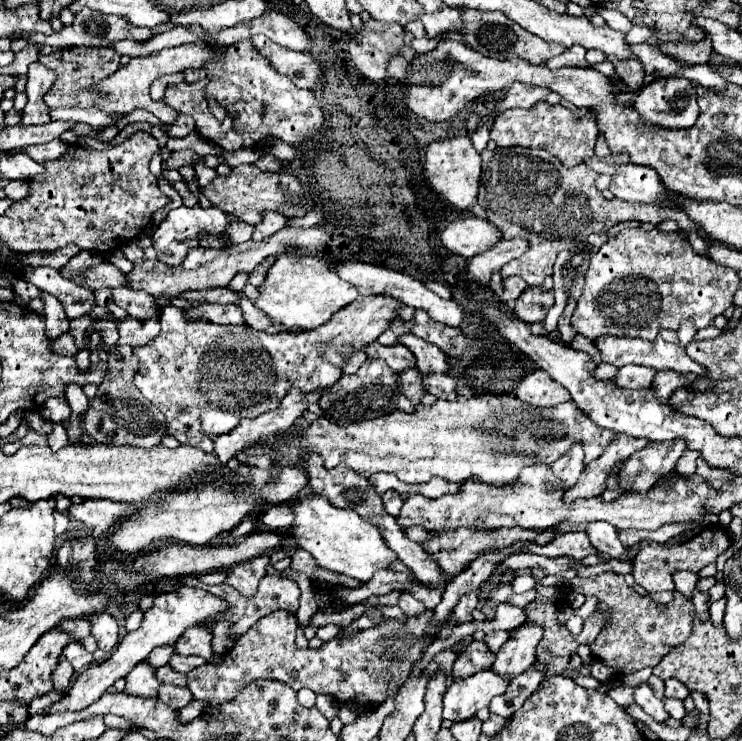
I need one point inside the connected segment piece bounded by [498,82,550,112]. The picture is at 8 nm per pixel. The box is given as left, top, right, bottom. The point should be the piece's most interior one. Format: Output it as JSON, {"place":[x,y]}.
{"place":[520,95]}

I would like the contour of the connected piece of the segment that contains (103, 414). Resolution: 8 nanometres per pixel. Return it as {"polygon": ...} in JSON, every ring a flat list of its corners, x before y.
{"polygon":[[114,346,108,354,108,376,98,386,94,400,84,416,84,430,102,444,128,444,138,448,152,448,166,436,164,414,150,404,134,386,134,374,138,372,140,358,130,346]]}

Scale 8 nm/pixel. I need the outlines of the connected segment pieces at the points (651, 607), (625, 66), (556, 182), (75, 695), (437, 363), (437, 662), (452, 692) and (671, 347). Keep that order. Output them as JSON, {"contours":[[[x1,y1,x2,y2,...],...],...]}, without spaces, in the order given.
{"contours":[[[602,574,598,578,578,578,576,576,572,580,572,590,584,596,596,596,600,600,598,608,602,610,608,608,608,612,612,612,612,620,616,622,604,628,596,636,590,650,596,658,610,664,618,674,634,672,648,662,656,666,662,660,662,656,668,654,670,648,674,648,676,644,682,644,692,634,692,620,696,614,694,604,676,590,674,590,676,598,674,602,668,604,668,608,658,608,654,600,650,600,648,596,646,598,640,596,634,588,626,586,624,576,620,574,612,574,612,576]],[[608,58,608,60,614,64,616,74,622,82,626,82,634,90,644,88,646,70,642,68,642,64,638,64,636,60,618,60,618,58]],[[512,146,512,148,498,148,494,152,484,150,482,154,482,182,480,182,480,194,478,194,478,204,484,208,486,218,490,224,498,228,504,240,510,240,514,236,520,236,528,240,528,250,502,266,500,276,520,276,526,280,528,286,540,286,546,276,552,274,554,260,560,250,570,250,578,242,586,240,594,232,606,232,612,228,616,222,622,220,638,220,638,222,650,222,650,224,660,224,664,220,674,220,682,230,686,232,698,232,700,226,696,222,688,220,686,212,680,212,680,208,662,208,662,206,652,206,652,204,642,204,642,202,628,202,628,200,606,200,602,192,596,188,596,178,598,174,590,170,586,164,578,166,564,166,556,156,550,156,550,152,544,150,532,150,532,148,522,148,522,146]],[[182,586,174,592,164,592,164,594,158,594,154,598,154,604,144,612,144,618,142,618,142,624,138,630,134,632,128,632,122,642,116,646,116,650,112,652,112,656,102,662,102,664,96,664,88,670,84,670,76,682,72,684,70,688,70,696,68,692,64,694,64,698,56,704,52,704,46,712,66,712,66,710,72,710,72,712,78,712,78,710,84,710,88,708,92,702,96,702,116,680,124,678,136,664,140,664,142,660,146,660,146,656,158,648,158,646,174,646,176,640,192,626,196,624,202,624,206,620,222,620,224,614,228,610,228,602,220,596,214,596,206,590,200,590,200,588,194,588,194,586]],[[414,334,404,336,404,340,400,340,404,346,412,348,412,354,416,356,418,362,418,370,424,374,436,374,436,372,448,372,448,362,446,362,446,354,436,346,430,344]],[[452,648,442,650,442,652,440,652,440,654,436,654,436,656,434,656,434,660,428,664,426,672,428,672,428,674,432,674,436,668,440,668,440,670,444,670,446,674,450,674,450,672,452,672,452,664,454,664,454,660,456,660,456,654,454,654,454,650,452,650]],[[492,670,478,672,476,676,454,680,444,692,444,720,462,722,472,718,480,708,486,708,490,700,504,694,510,680,496,676]],[[660,330,656,340,642,340,642,338,620,338,620,336,600,336,600,340,594,342,598,350,602,352,602,360,608,364,614,364,616,368,626,366,626,364,638,364,638,366,648,366,654,370,678,370,684,374,706,374,706,368,698,362,694,362,686,352,684,346,678,342,676,330]]]}

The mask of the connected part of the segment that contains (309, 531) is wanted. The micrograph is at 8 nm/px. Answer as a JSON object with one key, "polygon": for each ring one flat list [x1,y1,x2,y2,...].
{"polygon":[[316,494,302,496,292,506,292,510,296,518,294,518,290,534,296,538,296,544,308,550,316,558,318,566,326,570,368,582,374,576,374,572,388,570,390,564,398,558,396,552,392,552,386,546,380,530,374,524,368,524,368,520,364,520,352,510,332,506,322,496,316,496]]}

